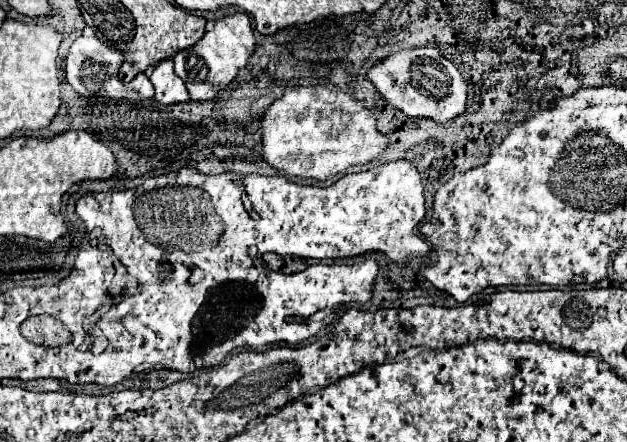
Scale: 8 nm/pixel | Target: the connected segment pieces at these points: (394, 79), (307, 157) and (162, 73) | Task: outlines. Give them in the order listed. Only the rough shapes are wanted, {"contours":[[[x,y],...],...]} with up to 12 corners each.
{"contours":[[[432,46],[392,52],[366,76],[412,118],[466,108],[460,70]],[[334,84],[284,88],[260,118],[264,162],[328,180],[388,134]],[[172,58],[150,72],[156,102],[190,100],[184,82],[174,74]]]}

